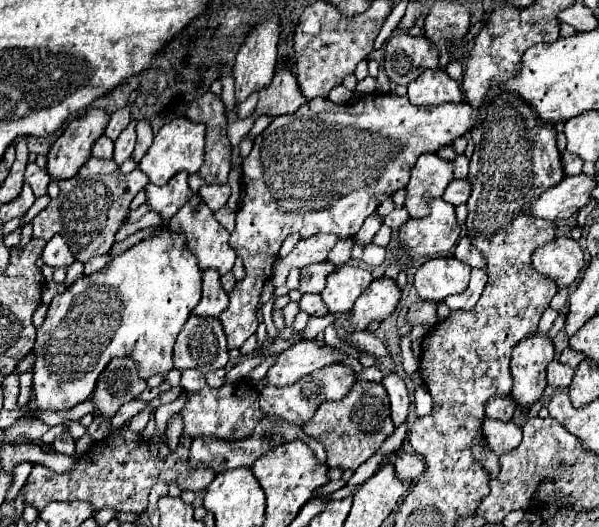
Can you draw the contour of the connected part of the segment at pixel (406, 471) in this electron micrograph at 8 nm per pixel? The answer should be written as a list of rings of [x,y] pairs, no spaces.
[[[400,452],[394,460],[394,468],[396,468],[396,474],[398,478],[408,478],[408,480],[414,480],[416,476],[420,476],[424,472],[424,462],[416,456],[416,454],[410,454],[410,452]]]

